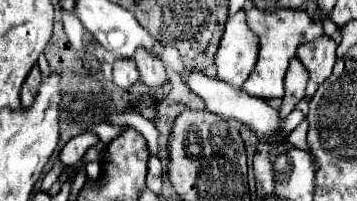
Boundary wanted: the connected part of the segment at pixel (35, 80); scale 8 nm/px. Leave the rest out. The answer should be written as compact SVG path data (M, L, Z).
M34 67L34 69L30 71L30 75L28 75L24 87L22 87L22 107L28 109L28 107L32 105L34 97L36 97L34 93L38 93L40 85L42 85L42 73L40 73L38 67Z

